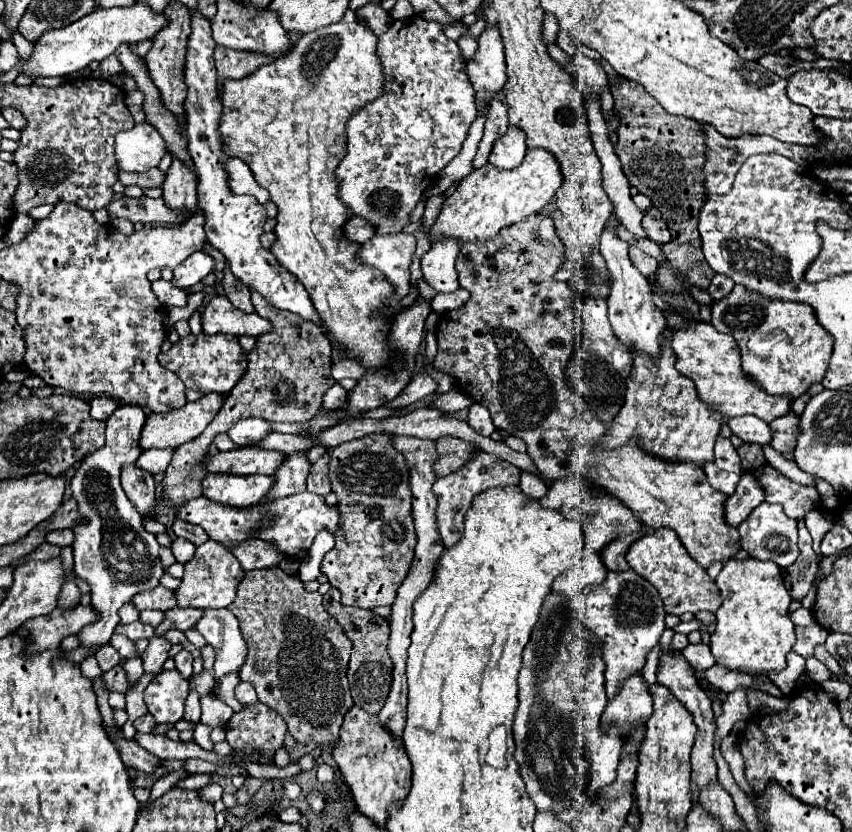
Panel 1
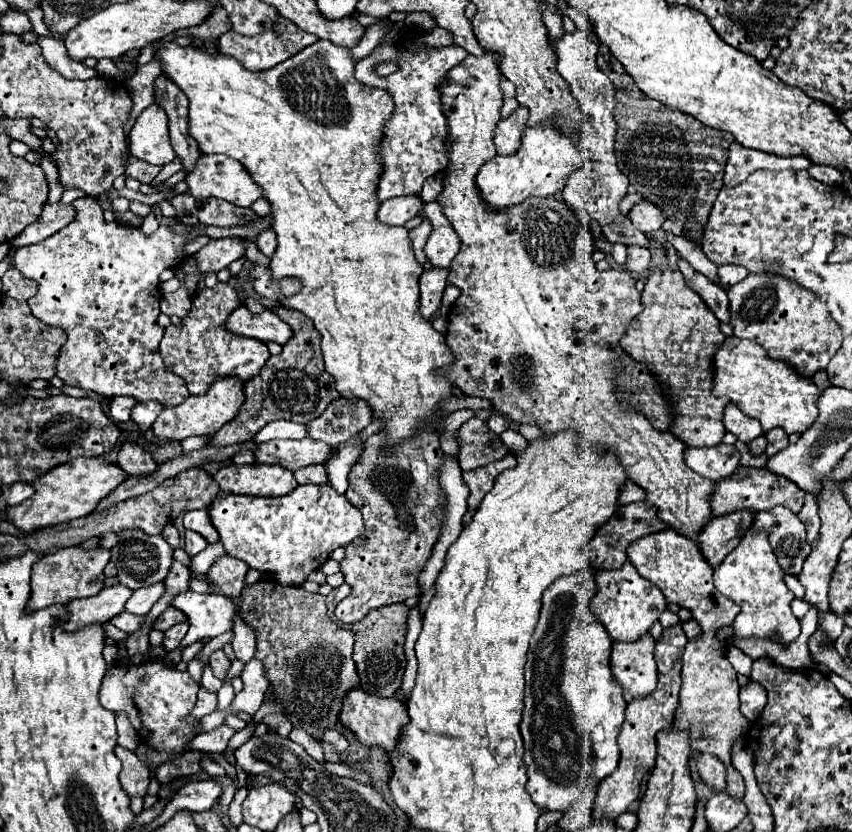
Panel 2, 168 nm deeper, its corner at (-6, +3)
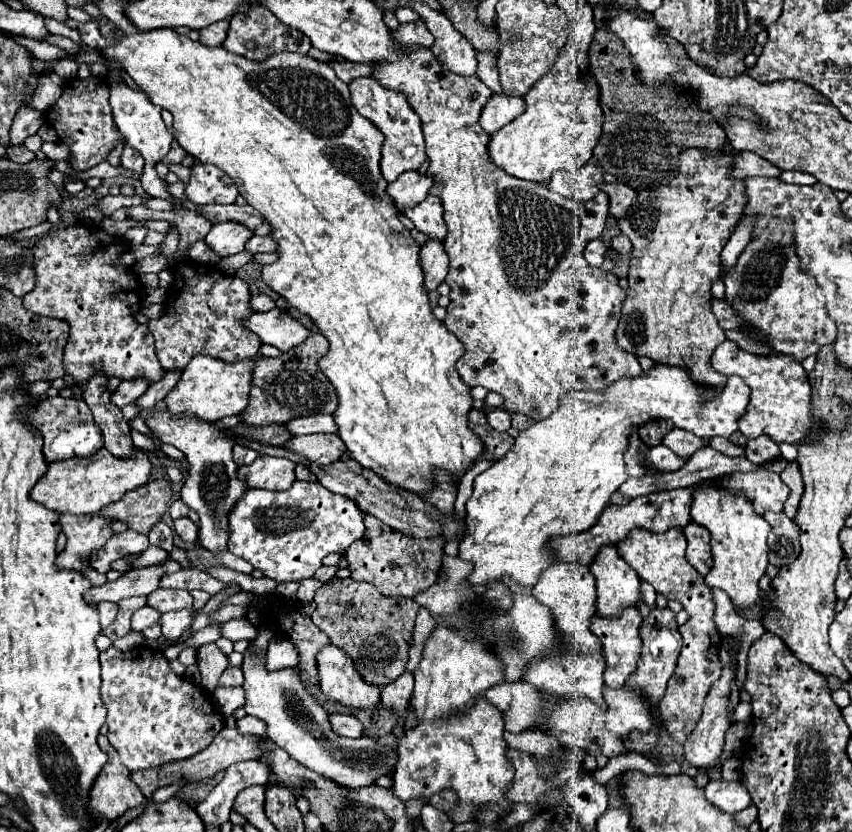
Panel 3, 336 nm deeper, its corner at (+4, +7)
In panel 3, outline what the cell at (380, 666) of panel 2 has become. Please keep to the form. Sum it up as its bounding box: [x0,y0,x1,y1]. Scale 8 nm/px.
[314,577,418,687]

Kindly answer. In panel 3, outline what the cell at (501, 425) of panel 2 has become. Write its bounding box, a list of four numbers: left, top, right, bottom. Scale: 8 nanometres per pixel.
[488,409,510,431]

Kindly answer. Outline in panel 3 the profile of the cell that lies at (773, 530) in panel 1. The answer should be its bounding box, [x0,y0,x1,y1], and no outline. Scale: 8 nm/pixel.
[764,513,800,567]

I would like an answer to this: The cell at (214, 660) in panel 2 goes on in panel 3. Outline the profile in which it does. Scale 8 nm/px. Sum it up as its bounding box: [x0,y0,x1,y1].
[198,643,230,691]

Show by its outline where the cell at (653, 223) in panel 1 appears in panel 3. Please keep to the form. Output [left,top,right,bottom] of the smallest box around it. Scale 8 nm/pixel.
[600,183,634,219]

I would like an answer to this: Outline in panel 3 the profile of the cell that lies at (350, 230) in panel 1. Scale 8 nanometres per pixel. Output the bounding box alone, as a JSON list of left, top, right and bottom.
[386,171,434,211]

